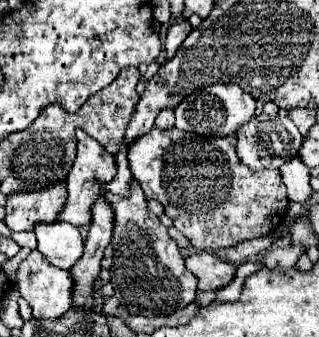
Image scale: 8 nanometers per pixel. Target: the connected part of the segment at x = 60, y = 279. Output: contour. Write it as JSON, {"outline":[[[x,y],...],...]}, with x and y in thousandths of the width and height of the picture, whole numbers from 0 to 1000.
{"outline":[[[103,742],[60,783],[60,801],[53,801],[53,855],[60,855],[66,878],[85,890],[85,902],[97,908],[97,926],[103,926],[97,938],[103,944],[154,944],[154,950],[172,950],[172,944],[197,938],[210,926],[210,914],[223,914],[229,831],[216,819],[216,807],[210,801],[166,795],[122,742]]]}

